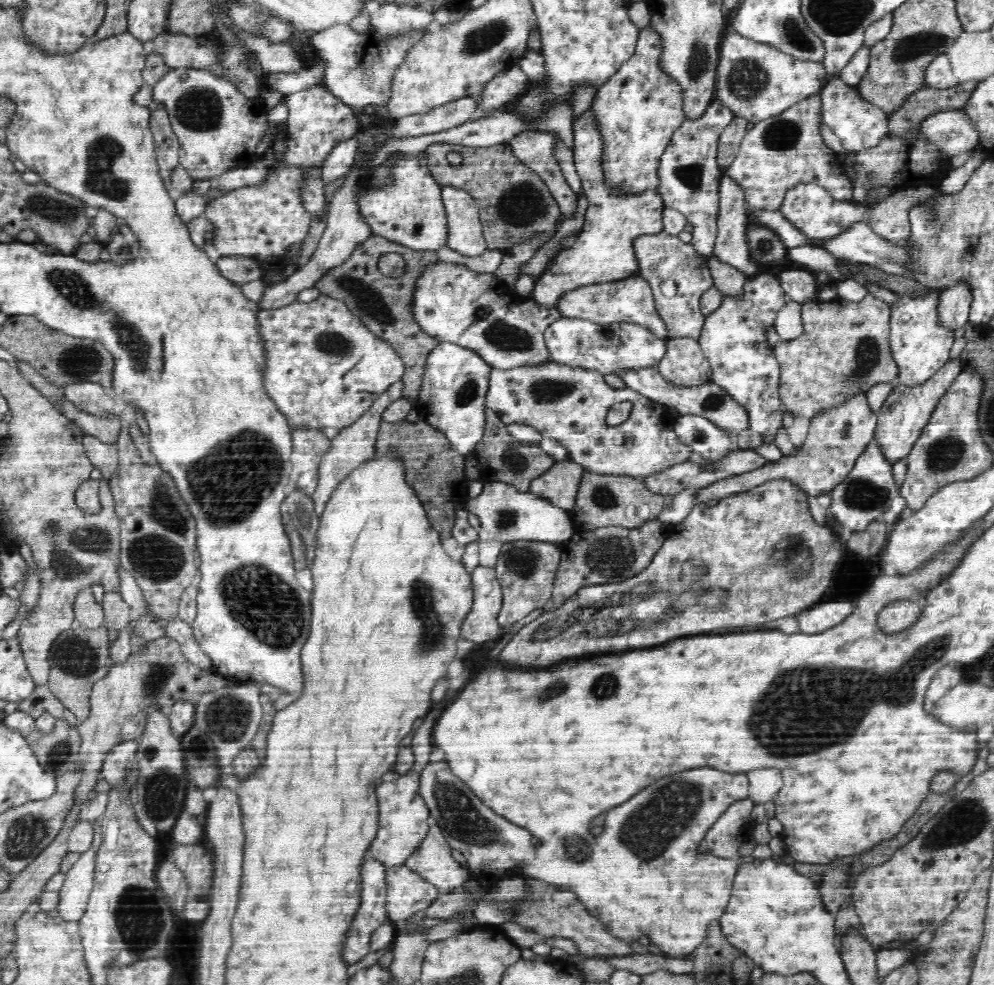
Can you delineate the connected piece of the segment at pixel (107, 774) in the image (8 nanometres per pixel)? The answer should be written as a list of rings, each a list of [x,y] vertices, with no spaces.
[[[125,739],[124,742],[117,743],[108,751],[101,770],[101,778],[106,779],[111,786],[121,787],[121,780],[125,774],[125,764],[134,758],[138,741]]]

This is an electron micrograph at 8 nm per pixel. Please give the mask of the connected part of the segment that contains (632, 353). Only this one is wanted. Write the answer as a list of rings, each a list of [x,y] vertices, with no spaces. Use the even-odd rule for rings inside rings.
[[[562,317],[553,322],[543,334],[550,360],[572,368],[582,368],[605,374],[636,372],[658,365],[667,352],[666,339],[660,339],[634,322],[599,324],[592,319]]]

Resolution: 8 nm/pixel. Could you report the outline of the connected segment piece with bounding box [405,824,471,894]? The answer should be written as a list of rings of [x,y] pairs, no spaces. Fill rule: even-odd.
[[[432,824],[420,846],[408,856],[405,866],[436,886],[439,893],[455,892],[470,880],[471,868],[454,861],[451,850],[445,836],[440,834],[440,827]]]

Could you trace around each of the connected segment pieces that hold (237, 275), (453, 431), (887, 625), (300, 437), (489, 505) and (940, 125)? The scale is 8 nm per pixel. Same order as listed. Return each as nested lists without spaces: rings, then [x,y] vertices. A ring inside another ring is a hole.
[[[220,256],[215,263],[220,274],[237,285],[263,278],[262,267],[247,256]]]
[[[439,342],[428,354],[415,408],[428,424],[443,431],[452,450],[459,454],[473,453],[484,434],[490,369],[491,366],[476,352],[453,342]]]
[[[896,601],[877,614],[877,625],[889,635],[902,633],[911,628],[923,613],[921,604],[908,601]]]
[[[292,429],[293,452],[291,465],[300,471],[317,468],[331,448],[331,439],[316,429]]]
[[[503,482],[485,483],[482,492],[476,498],[469,499],[466,509],[470,512],[468,523],[478,530],[482,540],[494,539],[503,543],[531,540],[562,546],[577,529],[568,511],[534,496],[529,490],[521,493]]]
[[[963,109],[937,112],[926,117],[922,133],[952,156],[966,154],[978,145],[976,128]]]

